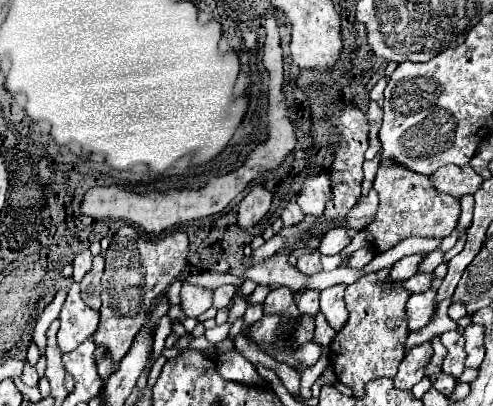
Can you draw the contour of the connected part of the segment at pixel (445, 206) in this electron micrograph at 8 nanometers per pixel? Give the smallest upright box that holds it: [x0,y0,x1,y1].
[368,163,460,251]

